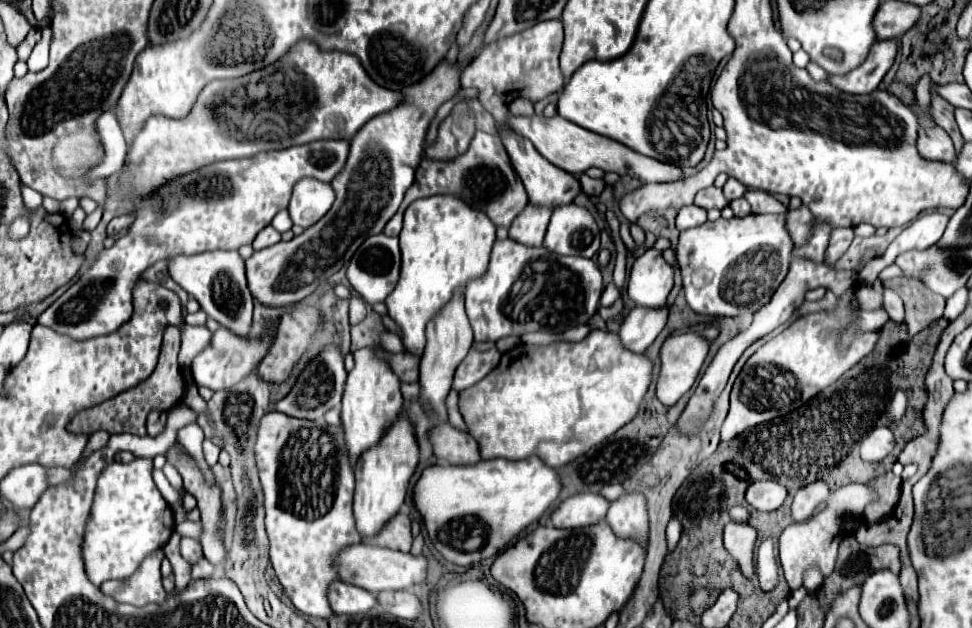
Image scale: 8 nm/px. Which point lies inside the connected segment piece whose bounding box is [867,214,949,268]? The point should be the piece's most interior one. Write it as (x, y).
(924, 231)

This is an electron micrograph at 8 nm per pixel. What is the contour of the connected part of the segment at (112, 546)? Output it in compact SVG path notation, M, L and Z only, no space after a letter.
M137 458L131 464L113 462L97 480L91 520L83 544L85 568L95 586L101 586L105 580L119 580L133 574L147 554L165 546L175 528L173 510L157 490L151 470L153 460L149 458Z

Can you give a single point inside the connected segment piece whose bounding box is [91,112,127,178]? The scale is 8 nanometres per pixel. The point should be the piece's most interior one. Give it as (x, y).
(115, 148)

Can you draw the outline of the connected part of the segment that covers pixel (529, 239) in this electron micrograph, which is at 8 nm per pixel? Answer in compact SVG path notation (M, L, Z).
M527 204L521 214L511 222L509 226L509 238L527 244L527 246L541 246L543 236L551 218L551 208L547 206L537 206L537 204Z

